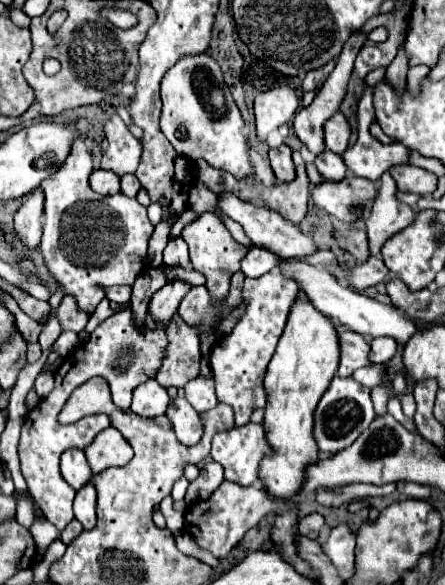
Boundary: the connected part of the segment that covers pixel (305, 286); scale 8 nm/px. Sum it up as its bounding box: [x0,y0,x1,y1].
[278,257,418,343]

